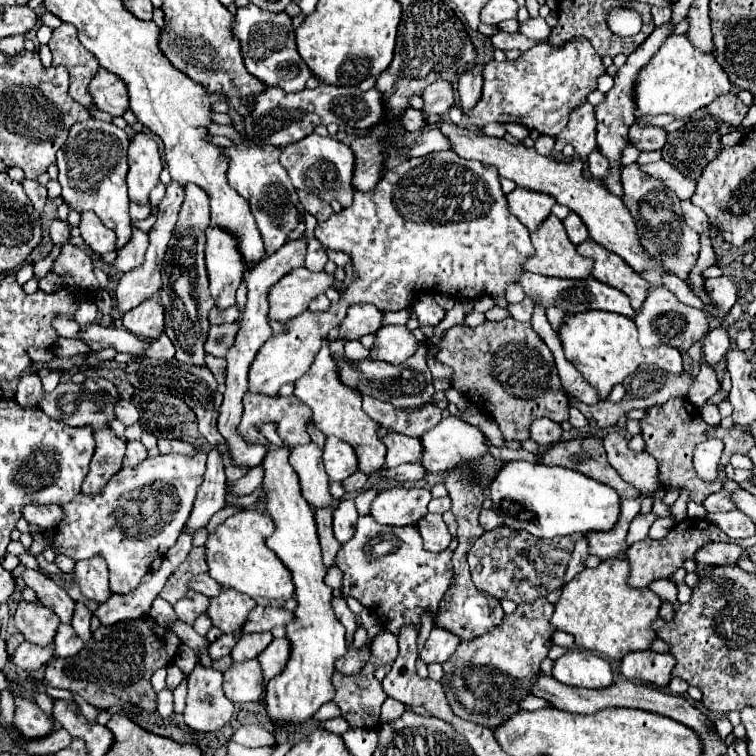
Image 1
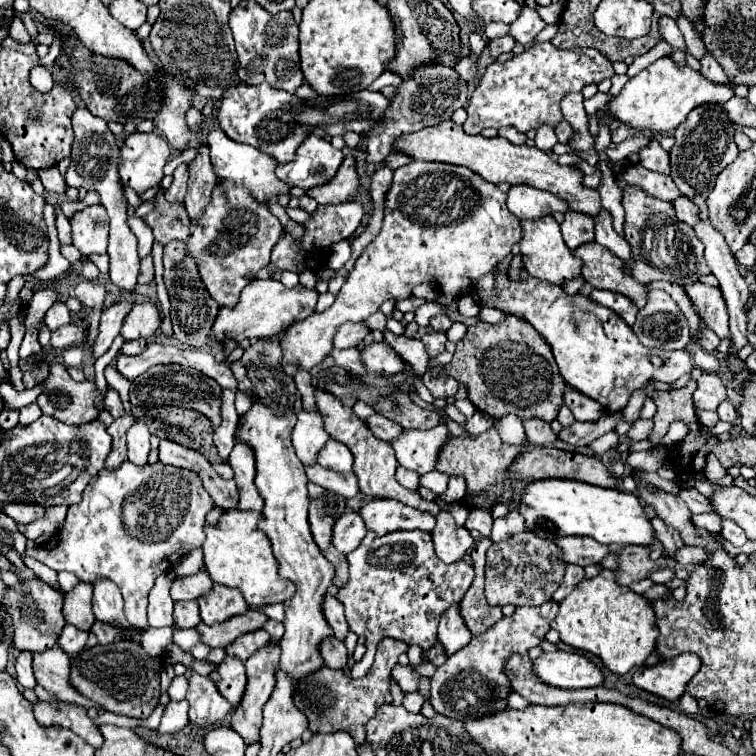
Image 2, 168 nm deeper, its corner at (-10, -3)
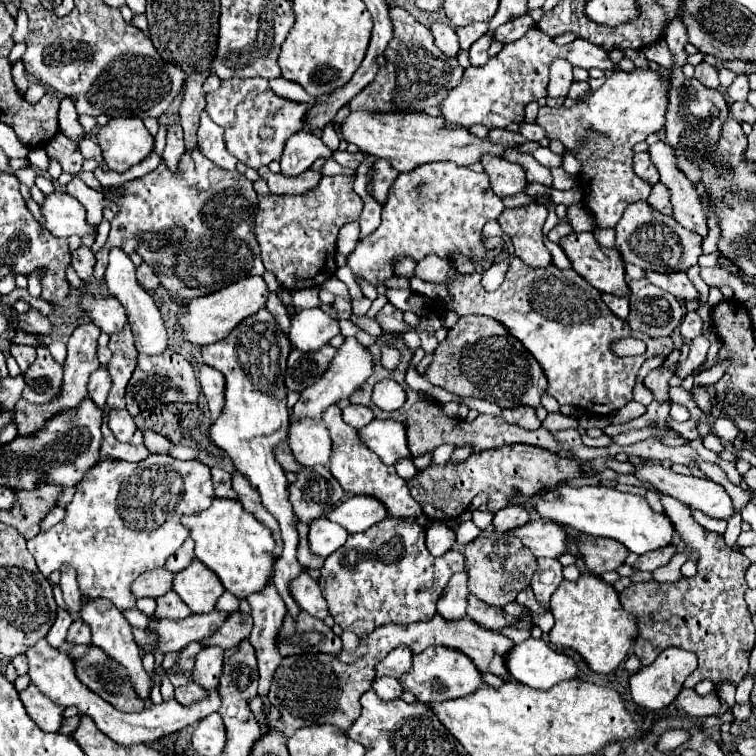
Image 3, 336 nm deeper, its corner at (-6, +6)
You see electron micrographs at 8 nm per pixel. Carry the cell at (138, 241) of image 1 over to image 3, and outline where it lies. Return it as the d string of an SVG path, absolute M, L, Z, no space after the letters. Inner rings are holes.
M142 263L142 265L136 269L136 279L138 279L138 283L140 283L146 291L154 291L154 289L160 285L156 273L154 273L152 267L146 265L146 263Z

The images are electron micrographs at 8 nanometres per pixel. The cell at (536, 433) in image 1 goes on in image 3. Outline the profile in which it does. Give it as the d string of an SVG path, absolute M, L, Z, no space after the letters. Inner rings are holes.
M518 405L518 407L512 407L512 409L504 409L502 417L512 425L520 425L522 429L538 429L540 427L540 421L536 417L534 407Z

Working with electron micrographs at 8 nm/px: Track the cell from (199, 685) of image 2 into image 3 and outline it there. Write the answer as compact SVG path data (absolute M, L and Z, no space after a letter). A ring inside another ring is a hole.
M186 683L184 687L178 687L178 689L176 689L174 699L176 699L180 705L190 705L190 703L194 703L194 701L206 697L206 695L208 695L206 689L202 689L200 685L196 685L196 683Z

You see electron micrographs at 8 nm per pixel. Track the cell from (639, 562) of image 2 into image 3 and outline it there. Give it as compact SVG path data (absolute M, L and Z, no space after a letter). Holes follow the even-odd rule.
M578 533L574 537L574 541L578 547L578 553L584 559L586 569L594 575L614 571L628 557L628 549L624 549L624 545L620 545L618 541L612 541L612 539Z

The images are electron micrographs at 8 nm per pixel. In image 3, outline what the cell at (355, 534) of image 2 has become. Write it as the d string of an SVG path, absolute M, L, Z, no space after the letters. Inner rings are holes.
M324 517L310 523L308 543L310 543L310 551L318 557L328 557L332 551L342 547L346 537L348 537L346 529L342 529L340 525L334 525Z

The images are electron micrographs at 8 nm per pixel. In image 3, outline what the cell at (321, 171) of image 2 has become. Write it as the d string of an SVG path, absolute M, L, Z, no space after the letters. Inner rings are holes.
M300 131L288 137L284 145L284 153L280 159L284 175L298 175L304 173L316 159L328 159L332 151L310 131Z

